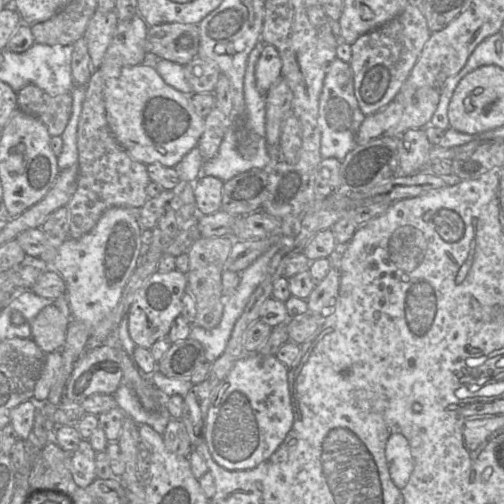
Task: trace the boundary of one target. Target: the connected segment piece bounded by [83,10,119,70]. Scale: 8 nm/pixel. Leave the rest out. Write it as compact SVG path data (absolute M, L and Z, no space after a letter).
M96 10L90 18L83 38L94 70L102 64L105 53L117 29L118 22L115 10L109 12Z

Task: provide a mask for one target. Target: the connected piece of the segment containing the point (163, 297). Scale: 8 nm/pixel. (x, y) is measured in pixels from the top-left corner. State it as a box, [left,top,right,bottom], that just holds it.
[128,269,189,349]

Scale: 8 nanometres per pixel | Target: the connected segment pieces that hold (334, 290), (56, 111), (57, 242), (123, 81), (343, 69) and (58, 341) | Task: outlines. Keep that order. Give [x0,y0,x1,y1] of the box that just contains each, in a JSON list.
[[307,267,340,318],[17,84,72,137],[15,207,142,327],[104,65,204,167],[318,58,365,162],[31,305,69,354]]

